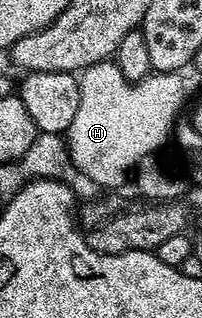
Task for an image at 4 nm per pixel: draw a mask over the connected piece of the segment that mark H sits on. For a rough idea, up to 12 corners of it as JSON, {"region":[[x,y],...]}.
{"region":[[81,71],[70,159],[120,189],[186,102],[178,72]]}

